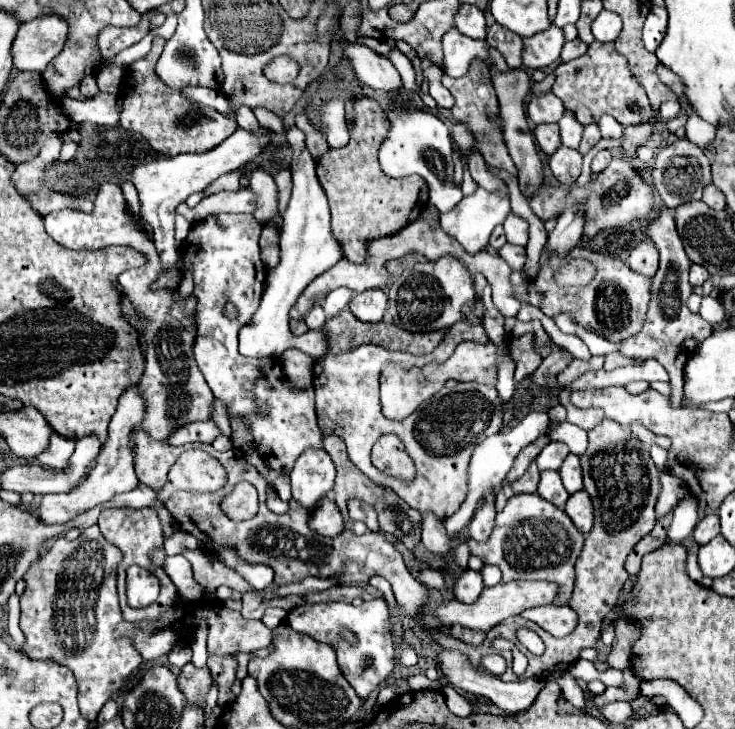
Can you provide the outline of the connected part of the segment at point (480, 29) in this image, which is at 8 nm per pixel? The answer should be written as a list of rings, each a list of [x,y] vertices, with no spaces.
[[[461,5],[455,15],[455,27],[473,39],[485,39],[487,35],[487,23],[481,9],[475,9],[475,5]]]

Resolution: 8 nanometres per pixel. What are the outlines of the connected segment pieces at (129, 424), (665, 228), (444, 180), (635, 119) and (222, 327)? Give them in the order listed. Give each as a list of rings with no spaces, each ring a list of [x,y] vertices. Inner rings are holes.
[[[139,383],[129,385],[123,391],[123,395],[119,397],[119,407],[117,407],[117,411],[109,423],[109,435],[101,447],[101,453],[97,457],[95,467],[89,471],[89,475],[73,491],[43,495],[41,505],[39,505],[41,521],[45,521],[47,525],[67,523],[73,517],[77,517],[79,513],[83,513],[95,505],[107,503],[113,495],[131,491],[139,485],[139,479],[135,477],[135,471],[133,471],[133,453],[129,447],[129,433],[131,433],[133,425],[139,425],[143,421],[143,417],[145,417],[143,411],[145,411],[145,403],[143,403],[143,395],[139,393]]]
[[[661,207],[659,215],[647,225],[645,233],[655,243],[661,263],[659,263],[657,275],[653,277],[651,303],[647,309],[645,325],[643,325],[641,333],[637,333],[631,339],[621,341],[621,353],[627,357],[645,357],[645,359],[653,359],[657,353],[661,353],[661,365],[667,369],[667,373],[671,377],[671,381],[669,381],[671,389],[673,389],[671,405],[679,407],[681,397],[683,397],[683,367],[689,359],[689,353],[693,353],[693,349],[697,349],[697,345],[703,341],[703,337],[709,337],[713,327],[707,321],[703,321],[701,315],[695,315],[687,309],[687,299],[693,291],[693,287],[689,285],[691,261],[685,255],[681,237],[677,235],[675,221],[673,221],[673,209]]]
[[[391,107],[385,109],[391,131],[387,141],[379,149],[379,163],[381,169],[389,177],[407,177],[407,175],[421,175],[429,185],[429,205],[437,207],[441,213],[451,211],[461,199],[463,191],[453,181],[453,159],[451,159],[451,137],[447,125],[425,111],[419,109],[399,109]]]
[[[593,41],[583,57],[559,63],[553,73],[555,83],[551,91],[563,101],[567,111],[575,113],[581,125],[597,123],[605,113],[613,115],[623,127],[639,125],[639,121],[651,117],[651,105],[643,85],[631,75],[627,59],[615,49],[613,43],[603,45],[599,41]]]
[[[219,213],[193,223],[189,231],[189,237],[195,237],[193,243],[197,243],[189,267],[193,271],[193,295],[197,301],[193,357],[213,395],[227,403],[229,415],[241,415],[249,421],[247,425],[253,431],[259,455],[271,469],[289,473],[295,459],[305,449],[323,449],[323,433],[317,425],[313,387],[297,391],[287,383],[275,361],[269,361],[267,365],[261,359],[249,359],[237,351],[237,333],[257,311],[267,277],[267,269],[259,257],[259,235],[261,225],[253,215]],[[227,301],[239,309],[237,319],[227,319],[223,315]]]

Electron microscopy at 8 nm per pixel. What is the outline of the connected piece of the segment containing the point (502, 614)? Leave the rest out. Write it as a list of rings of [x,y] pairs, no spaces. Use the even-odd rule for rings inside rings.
[[[509,581],[509,583],[497,583],[495,587],[485,587],[481,597],[471,603],[459,603],[459,601],[443,601],[443,605],[437,609],[437,619],[443,625],[465,625],[469,629],[477,629],[477,631],[489,631],[491,627],[499,625],[501,621],[505,621],[507,617],[519,615],[531,607],[539,607],[539,605],[547,605],[553,603],[553,599],[557,597],[559,587],[555,583],[549,581]]]

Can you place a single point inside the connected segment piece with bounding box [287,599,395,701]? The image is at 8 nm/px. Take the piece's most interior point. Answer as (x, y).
(366, 663)

